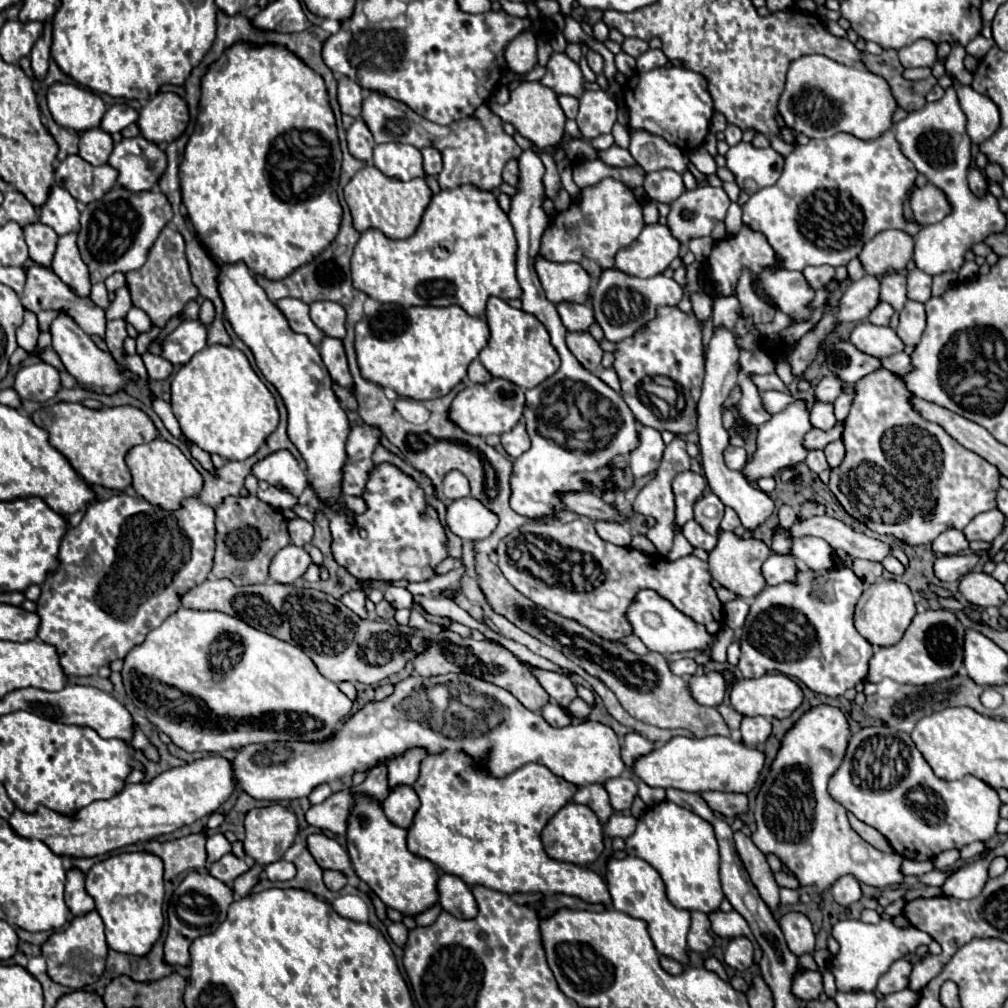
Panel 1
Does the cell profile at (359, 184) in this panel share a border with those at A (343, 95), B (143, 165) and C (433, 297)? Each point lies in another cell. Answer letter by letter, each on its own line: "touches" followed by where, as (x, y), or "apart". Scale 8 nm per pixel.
A: apart
B: apart
C: touches (397, 238)

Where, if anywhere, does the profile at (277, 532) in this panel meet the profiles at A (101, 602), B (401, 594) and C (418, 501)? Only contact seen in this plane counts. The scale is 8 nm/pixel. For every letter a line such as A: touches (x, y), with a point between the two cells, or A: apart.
A: touches (214, 541)
B: apart
C: apart

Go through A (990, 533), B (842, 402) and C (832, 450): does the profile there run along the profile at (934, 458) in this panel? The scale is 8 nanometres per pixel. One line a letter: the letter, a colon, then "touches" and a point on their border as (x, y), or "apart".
A: touches (977, 514)
B: touches (850, 405)
C: touches (843, 456)

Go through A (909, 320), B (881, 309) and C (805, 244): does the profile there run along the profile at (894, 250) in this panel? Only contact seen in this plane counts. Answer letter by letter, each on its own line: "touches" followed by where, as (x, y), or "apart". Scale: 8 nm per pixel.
A: apart
B: apart
C: touches (884, 231)

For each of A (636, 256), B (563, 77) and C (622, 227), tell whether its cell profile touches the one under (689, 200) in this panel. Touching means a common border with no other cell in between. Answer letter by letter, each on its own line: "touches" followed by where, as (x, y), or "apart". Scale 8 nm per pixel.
A: touches (673, 235)
B: apart
C: apart

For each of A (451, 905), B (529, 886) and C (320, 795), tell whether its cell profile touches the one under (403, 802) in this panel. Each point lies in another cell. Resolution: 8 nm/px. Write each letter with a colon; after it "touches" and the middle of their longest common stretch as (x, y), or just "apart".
A: apart
B: touches (419, 806)
C: apart

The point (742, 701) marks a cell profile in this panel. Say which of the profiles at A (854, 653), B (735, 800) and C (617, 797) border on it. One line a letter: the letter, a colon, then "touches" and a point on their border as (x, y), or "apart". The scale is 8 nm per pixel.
A: touches (776, 672)
B: apart
C: apart

